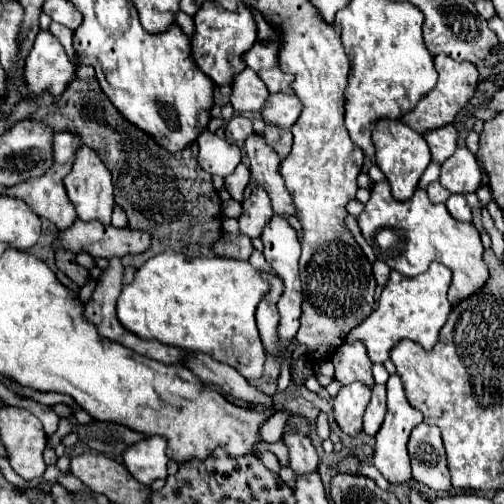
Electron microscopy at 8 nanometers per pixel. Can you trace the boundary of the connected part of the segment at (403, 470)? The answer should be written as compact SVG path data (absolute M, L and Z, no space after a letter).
M392 374L388 378L386 390L388 390L388 412L376 434L376 448L368 462L374 464L390 484L402 484L402 482L410 480L410 458L408 458L408 450L406 450L408 436L410 436L412 428L416 428L422 422L422 412L418 412L416 408L410 406L398 374Z

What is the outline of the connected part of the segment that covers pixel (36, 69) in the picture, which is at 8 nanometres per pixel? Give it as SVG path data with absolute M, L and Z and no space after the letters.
M38 32L36 42L24 62L24 84L28 96L44 92L60 96L74 78L74 64L68 60L64 46L50 32Z

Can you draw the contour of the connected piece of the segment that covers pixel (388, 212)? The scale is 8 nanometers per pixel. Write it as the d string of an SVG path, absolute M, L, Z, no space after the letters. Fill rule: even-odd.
M386 180L372 186L372 196L364 206L364 212L358 218L360 230L366 242L374 248L376 258L388 264L392 270L402 276L416 276L428 270L430 262L440 262L448 270L452 270L452 286L450 286L450 304L458 304L466 296L472 296L486 284L488 268L484 262L484 246L480 242L480 234L472 222L454 220L444 204L432 204L428 200L426 190L416 190L408 202L398 202L390 194L390 186ZM382 228L394 230L398 242L394 250L382 250L376 246L376 232Z

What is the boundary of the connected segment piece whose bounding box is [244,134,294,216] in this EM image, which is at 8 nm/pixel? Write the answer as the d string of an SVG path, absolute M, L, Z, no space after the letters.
M252 134L244 146L250 158L250 180L260 182L266 188L276 214L286 212L288 216L294 216L294 202L290 200L290 194L286 192L286 186L282 184L282 176L278 172L278 154L266 144L264 136L260 134Z

